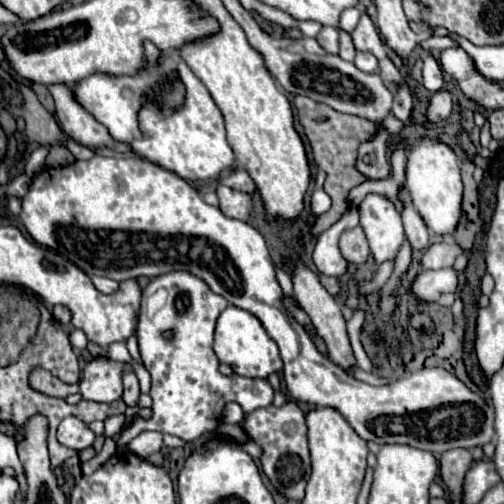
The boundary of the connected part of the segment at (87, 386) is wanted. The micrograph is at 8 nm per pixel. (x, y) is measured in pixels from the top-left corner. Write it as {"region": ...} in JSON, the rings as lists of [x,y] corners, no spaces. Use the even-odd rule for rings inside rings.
{"region":[[[107,357],[91,359],[83,367],[81,381],[79,381],[79,393],[85,401],[95,401],[95,403],[119,401],[123,397],[123,375],[125,373],[133,373],[131,363],[111,361]]]}

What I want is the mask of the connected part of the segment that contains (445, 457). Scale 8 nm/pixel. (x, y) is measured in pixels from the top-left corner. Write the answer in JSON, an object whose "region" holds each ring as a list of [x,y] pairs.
{"region":[[[449,449],[449,453],[441,455],[441,461],[439,461],[441,477],[447,483],[453,499],[457,497],[465,473],[471,469],[471,463],[473,463],[473,457],[467,449]]]}

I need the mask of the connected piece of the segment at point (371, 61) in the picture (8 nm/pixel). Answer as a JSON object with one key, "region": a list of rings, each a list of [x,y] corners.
{"region":[[[357,51],[355,53],[355,67],[365,71],[365,73],[375,73],[377,71],[377,59],[371,55],[371,53],[363,53],[363,51]]]}

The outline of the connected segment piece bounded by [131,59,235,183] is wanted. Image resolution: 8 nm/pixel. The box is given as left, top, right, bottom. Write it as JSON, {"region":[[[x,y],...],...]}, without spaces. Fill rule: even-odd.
{"region":[[[181,59],[177,63],[177,77],[185,85],[185,101],[171,115],[163,115],[157,107],[145,105],[139,113],[139,125],[143,139],[133,141],[131,147],[143,159],[147,157],[155,165],[161,165],[167,171],[177,173],[185,181],[211,181],[219,177],[219,173],[235,163],[235,153],[225,137],[225,121],[215,105],[207,87],[199,81],[199,77],[185,65]]]}

